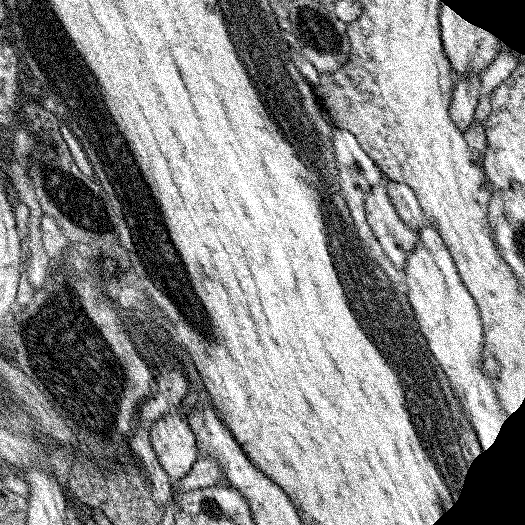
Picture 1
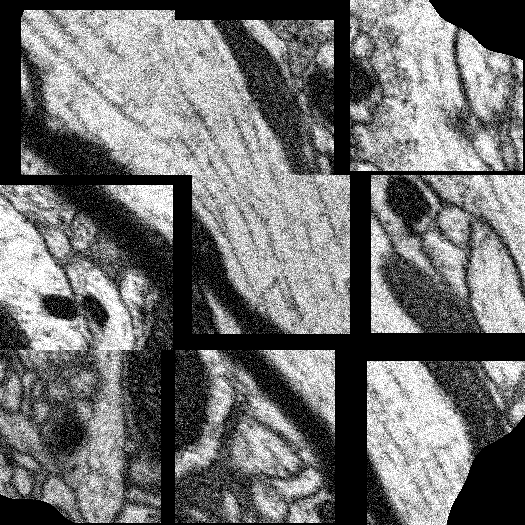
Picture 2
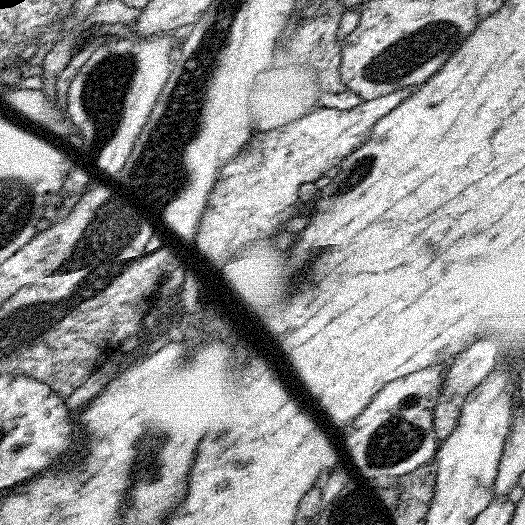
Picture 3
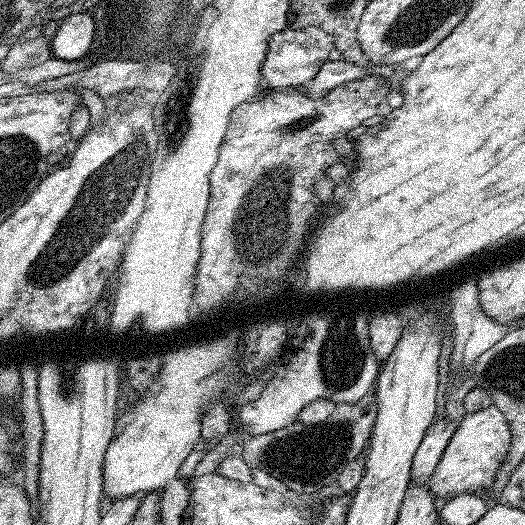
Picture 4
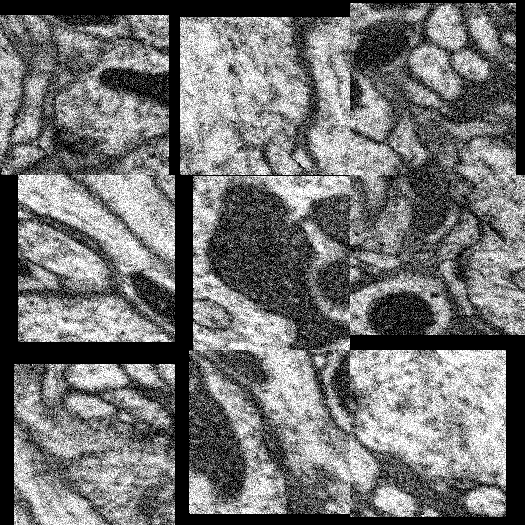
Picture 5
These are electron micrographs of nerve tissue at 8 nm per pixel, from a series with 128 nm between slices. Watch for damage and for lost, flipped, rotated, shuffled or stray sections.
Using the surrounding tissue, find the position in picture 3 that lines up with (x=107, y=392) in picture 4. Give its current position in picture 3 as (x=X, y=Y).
(x=187, y=469)

